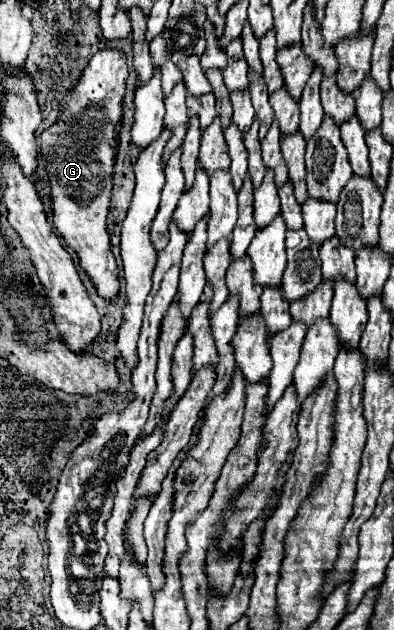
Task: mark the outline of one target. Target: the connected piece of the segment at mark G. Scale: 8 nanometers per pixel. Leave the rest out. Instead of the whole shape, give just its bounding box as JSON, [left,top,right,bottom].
[40,48,126,302]

